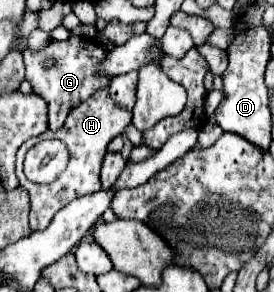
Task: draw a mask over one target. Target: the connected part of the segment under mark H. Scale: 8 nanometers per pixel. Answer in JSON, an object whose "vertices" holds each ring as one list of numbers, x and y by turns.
{"vertices":[[105,86,105,90,97,90,97,94,89,96,85,102,81,102,81,106,77,106,67,122,63,124,61,130,57,132,51,132,47,130,43,134,43,138,57,138,57,140,63,140,67,144,67,150,69,150,69,164,67,164,67,170,51,184,35,184,35,182,29,182,23,174,23,160,25,160,25,154,29,148,33,148,41,136,37,138,31,138,27,140,19,152,17,152,17,178,21,182,21,186,29,192,29,202,31,202,31,214,29,214,29,220,31,220,31,230,45,230,45,226,49,226,51,218,55,216,57,210,61,210,67,202,79,198,79,196,87,196,91,192,99,192,101,190,101,182,99,182,99,170,101,170,101,162,103,162,103,156,107,152,107,144,117,136,117,134,123,134,125,126,131,122,131,112,125,110,123,106,117,106,111,98,109,98,109,88]]}

